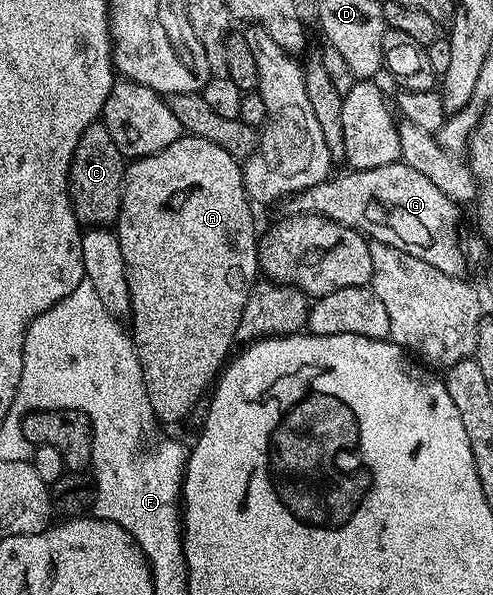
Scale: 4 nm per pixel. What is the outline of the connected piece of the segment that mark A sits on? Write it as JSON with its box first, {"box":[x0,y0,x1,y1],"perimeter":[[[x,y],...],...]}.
{"box":[114,136,260,423],"perimeter":[[[182,136],[162,152],[127,163],[114,233],[122,248],[132,305],[130,337],[142,364],[146,396],[150,396],[157,423],[182,421],[199,404],[200,397],[209,393],[233,353],[232,345],[237,345],[238,324],[260,268],[252,209],[253,203],[244,191],[241,163],[210,140]]]}

